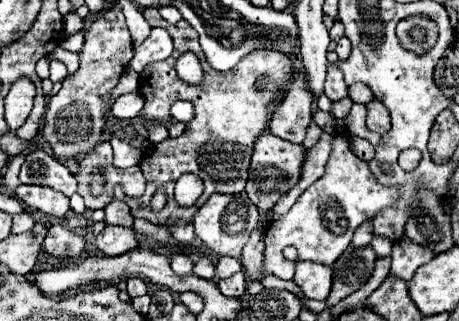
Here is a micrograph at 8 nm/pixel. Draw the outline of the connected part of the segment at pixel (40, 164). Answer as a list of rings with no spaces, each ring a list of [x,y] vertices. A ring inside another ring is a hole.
[[[33,150],[27,156],[19,172],[19,182],[49,186],[59,192],[77,192],[77,180],[69,174],[69,170],[43,150]]]

